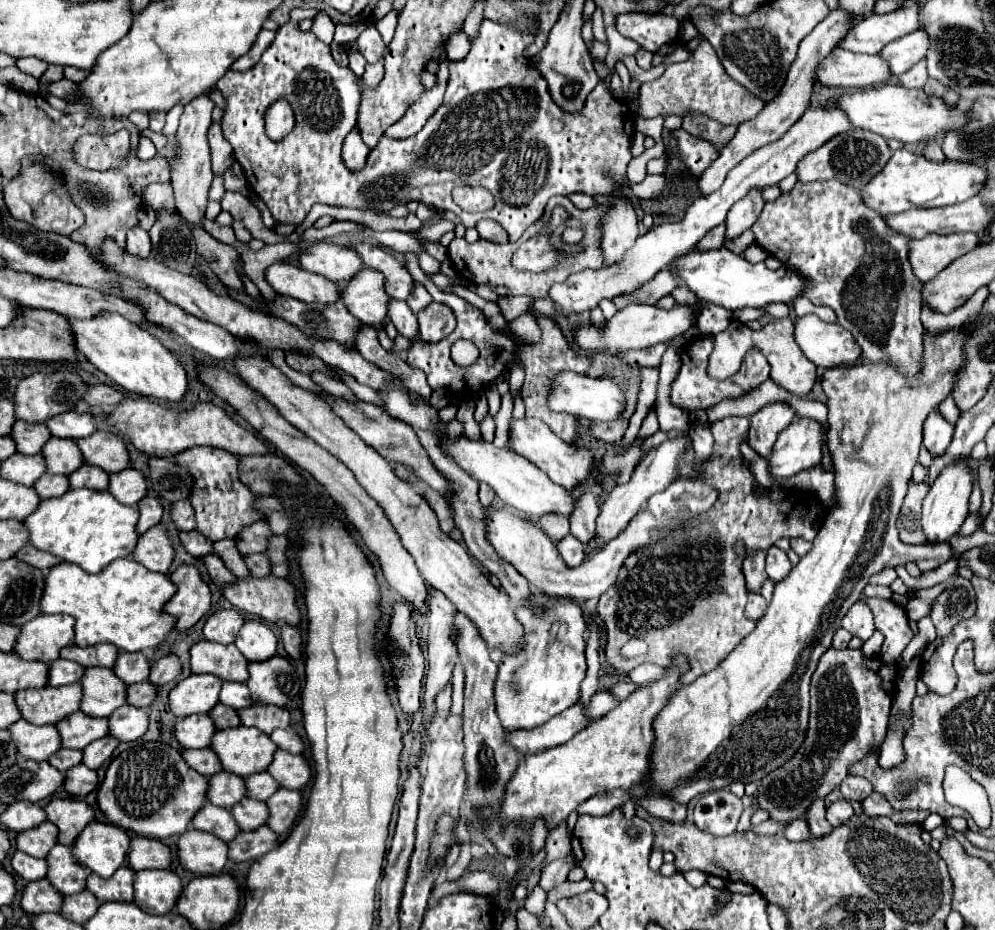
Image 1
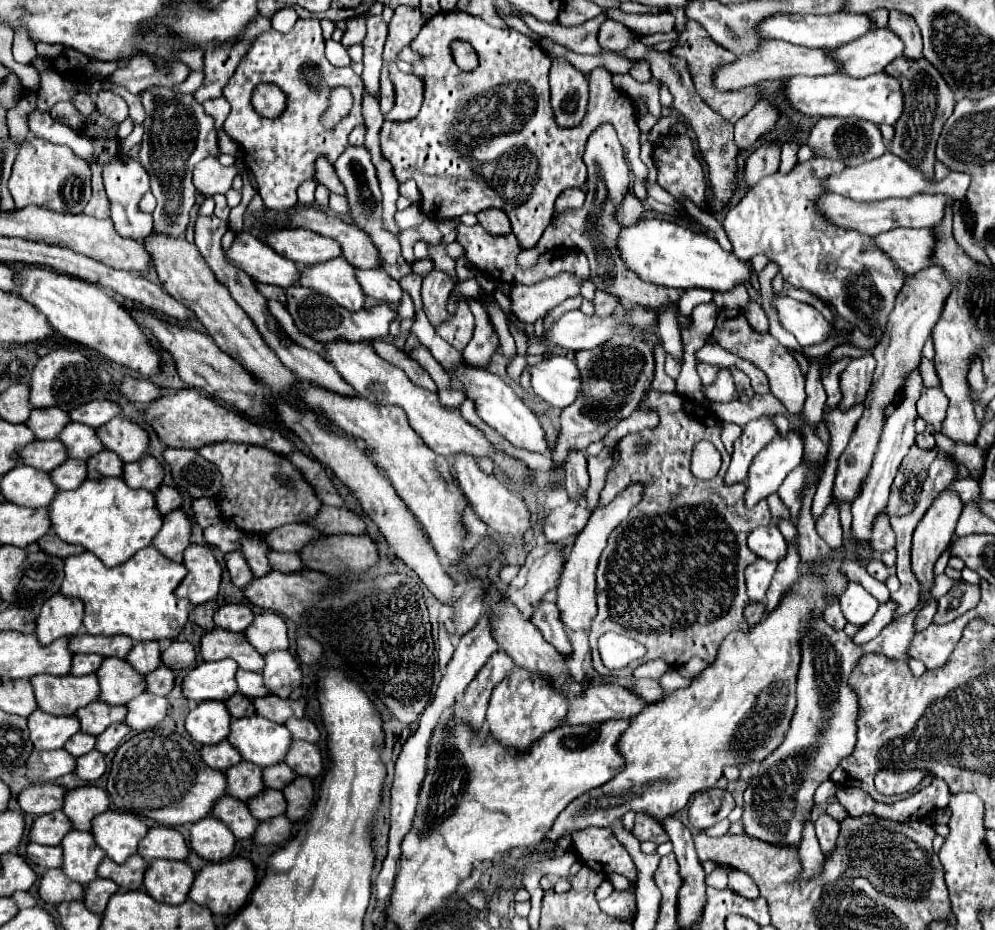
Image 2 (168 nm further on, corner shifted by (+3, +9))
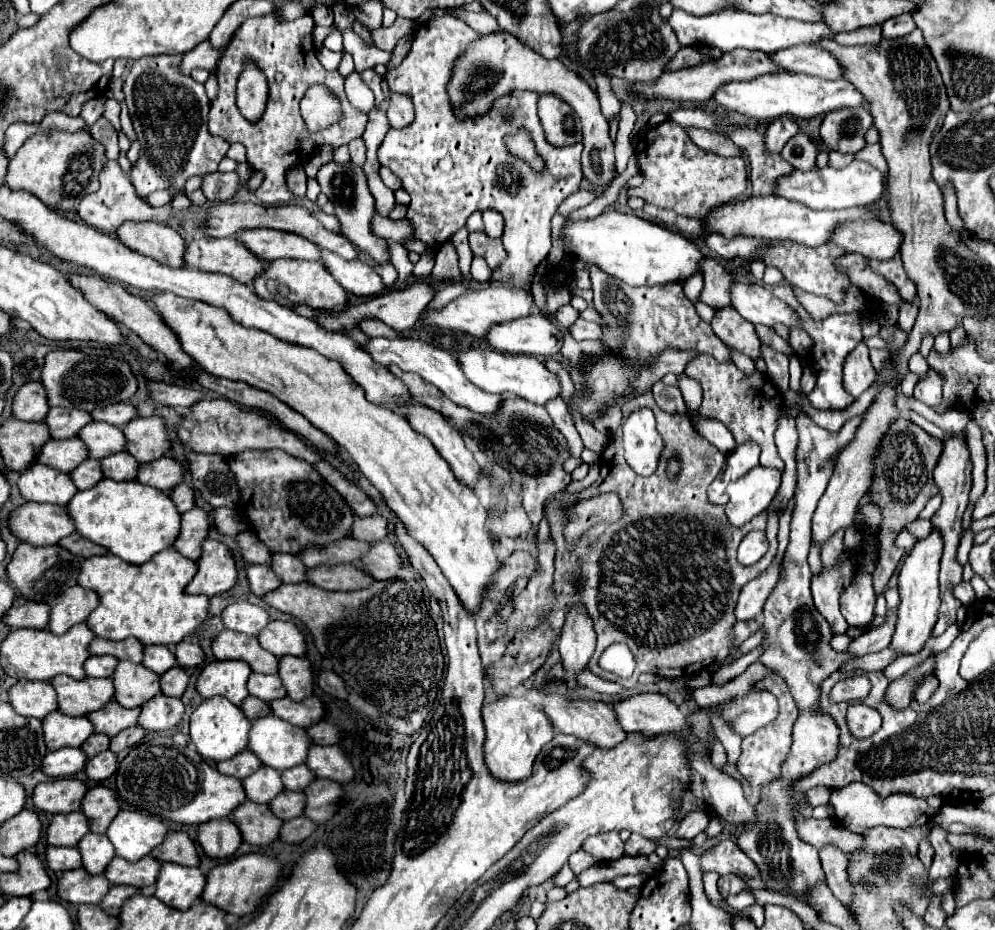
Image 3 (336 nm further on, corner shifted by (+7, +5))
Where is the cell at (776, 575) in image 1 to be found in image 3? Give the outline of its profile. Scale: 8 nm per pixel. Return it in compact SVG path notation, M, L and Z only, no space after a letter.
M749 532L739 544L737 560L745 566L755 564L767 552L767 548L769 548L769 540L767 540L765 532Z

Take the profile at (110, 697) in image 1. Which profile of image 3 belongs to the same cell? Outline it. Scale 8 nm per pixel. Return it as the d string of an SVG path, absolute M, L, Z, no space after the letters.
M121 660L111 676L115 686L113 700L123 708L137 708L159 694L159 676L141 664Z

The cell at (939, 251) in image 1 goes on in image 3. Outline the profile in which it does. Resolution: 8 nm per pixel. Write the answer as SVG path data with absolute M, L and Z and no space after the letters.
M867 220L865 224L845 224L845 228L839 228L833 234L831 242L865 258L891 260L901 250L901 236L903 234L893 224L877 224Z

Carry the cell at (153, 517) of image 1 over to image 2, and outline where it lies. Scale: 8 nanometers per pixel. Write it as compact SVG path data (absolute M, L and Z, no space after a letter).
M161 486L157 490L157 508L163 514L169 514L173 510L177 510L183 504L183 496L177 488L173 486Z

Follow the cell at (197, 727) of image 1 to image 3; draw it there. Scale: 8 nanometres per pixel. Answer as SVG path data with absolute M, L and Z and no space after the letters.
M215 696L215 698L203 700L201 706L197 706L195 712L191 714L189 736L191 736L191 742L195 744L197 752L205 760L219 762L219 760L227 760L227 758L235 756L237 752L247 748L249 726L251 726L251 722L243 716L243 712L235 704L231 704L223 696Z

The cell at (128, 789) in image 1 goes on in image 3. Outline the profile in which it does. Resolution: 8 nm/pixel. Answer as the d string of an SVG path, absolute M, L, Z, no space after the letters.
M151 736L137 744L117 766L115 792L137 812L149 812L177 824L203 824L225 818L245 800L237 778L219 774L211 764L203 762L193 744L181 746L171 736Z

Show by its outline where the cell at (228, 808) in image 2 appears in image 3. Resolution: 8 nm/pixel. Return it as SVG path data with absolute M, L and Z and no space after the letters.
M245 800L245 804L237 806L233 810L233 822L237 824L243 842L255 844L255 846L265 846L277 838L277 832L281 828L281 820L273 816L267 808L267 804L257 804Z

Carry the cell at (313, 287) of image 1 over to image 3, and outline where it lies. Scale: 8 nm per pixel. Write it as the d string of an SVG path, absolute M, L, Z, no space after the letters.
M197 238L187 244L185 262L203 272L227 274L245 286L251 286L253 280L265 272L267 264L235 238Z

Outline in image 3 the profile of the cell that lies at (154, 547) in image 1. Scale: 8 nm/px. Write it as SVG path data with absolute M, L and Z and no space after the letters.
M193 508L181 514L181 530L175 538L175 550L189 560L199 560L201 542L205 540L209 530L209 516L201 508Z

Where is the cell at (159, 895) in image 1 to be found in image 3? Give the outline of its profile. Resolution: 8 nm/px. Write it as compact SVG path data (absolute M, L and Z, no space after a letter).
M161 864L155 896L175 910L187 910L203 892L205 876L199 868L187 868L177 864Z

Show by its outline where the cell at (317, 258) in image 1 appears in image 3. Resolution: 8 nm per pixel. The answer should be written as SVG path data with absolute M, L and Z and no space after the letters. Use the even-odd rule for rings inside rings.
M267 228L245 230L245 232L239 232L237 240L243 242L247 248L251 248L253 254L257 254L267 262L273 262L279 258L297 258L297 260L321 258L321 248L317 248L317 244L291 232L277 232ZM267 254L275 254L275 256L267 256Z

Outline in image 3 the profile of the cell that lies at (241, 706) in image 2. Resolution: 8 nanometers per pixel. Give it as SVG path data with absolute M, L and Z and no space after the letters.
M247 696L239 708L243 710L243 714L249 720L257 720L257 718L263 718L263 716L269 714L269 706L263 700L257 700L253 696Z

